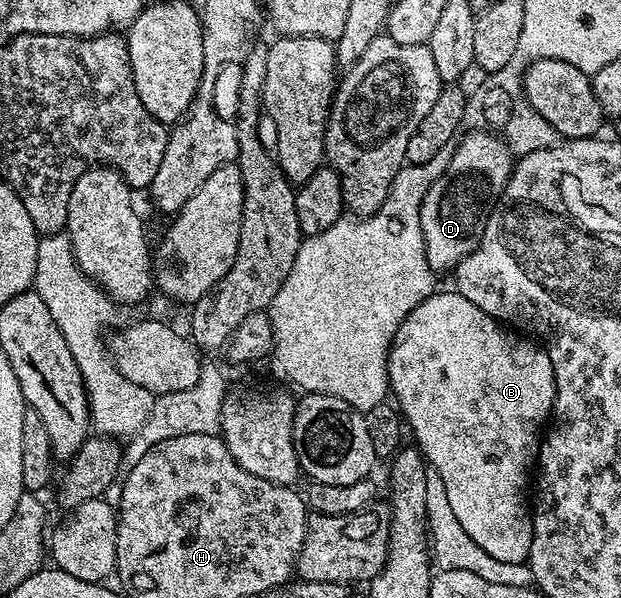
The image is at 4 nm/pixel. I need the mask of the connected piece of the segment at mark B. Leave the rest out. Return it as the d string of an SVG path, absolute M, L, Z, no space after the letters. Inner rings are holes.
M454 289L436 290L435 294L418 303L404 319L398 320L391 336L391 349L387 352L387 381L390 394L393 399L395 395L394 402L410 434L411 431L415 434L414 442L423 452L423 457L427 460L430 470L441 477L441 485L445 485L445 497L449 497L449 506L452 507L457 521L461 521L461 529L465 529L465 533L469 533L469 537L473 537L473 541L477 541L477 545L481 545L481 549L485 549L489 557L497 557L497 561L527 563L531 557L531 542L533 541L533 525L531 524L533 511L529 506L529 495L527 499L527 478L530 475L532 478L533 468L539 457L541 432L553 415L555 374L546 350L538 342L530 343L529 340L518 339L517 336L510 335L510 333L515 334L508 330L500 320L490 319L481 309L477 309L473 301L465 301L465 297L461 297L458 291Z

